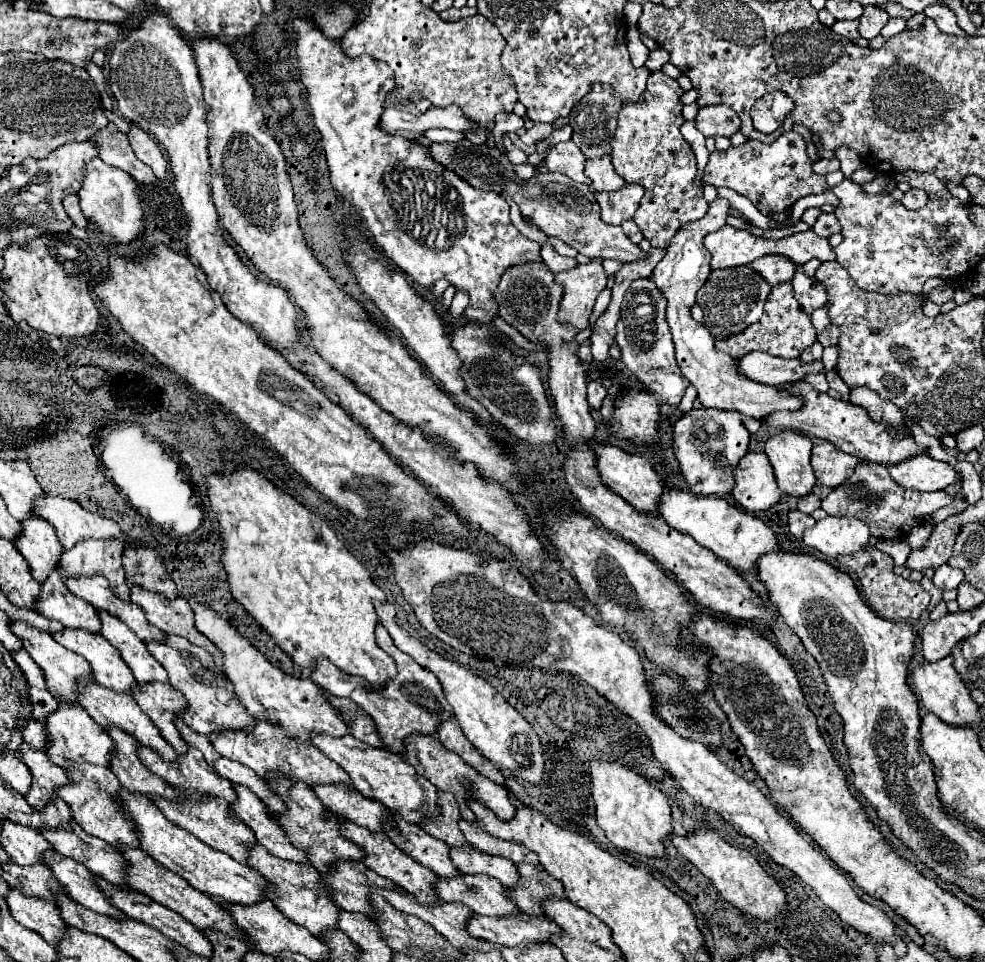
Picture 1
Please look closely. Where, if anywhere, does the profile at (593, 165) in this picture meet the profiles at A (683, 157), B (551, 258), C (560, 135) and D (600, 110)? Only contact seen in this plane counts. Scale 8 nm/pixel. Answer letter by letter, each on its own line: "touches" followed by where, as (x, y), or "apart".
A: touches (615, 171)
B: apart
C: apart
D: touches (597, 157)

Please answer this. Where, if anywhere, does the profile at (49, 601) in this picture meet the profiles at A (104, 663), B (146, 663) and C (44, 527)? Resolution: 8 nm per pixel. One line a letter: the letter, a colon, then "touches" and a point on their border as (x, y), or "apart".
A: touches (82, 629)
B: touches (99, 620)
C: touches (49, 575)

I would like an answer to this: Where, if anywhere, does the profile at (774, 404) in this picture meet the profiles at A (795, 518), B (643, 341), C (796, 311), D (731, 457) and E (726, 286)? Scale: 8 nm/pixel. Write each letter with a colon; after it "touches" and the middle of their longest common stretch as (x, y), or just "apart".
A: apart
B: touches (669, 330)
C: touches (723, 352)
D: touches (725, 410)
E: touches (702, 286)

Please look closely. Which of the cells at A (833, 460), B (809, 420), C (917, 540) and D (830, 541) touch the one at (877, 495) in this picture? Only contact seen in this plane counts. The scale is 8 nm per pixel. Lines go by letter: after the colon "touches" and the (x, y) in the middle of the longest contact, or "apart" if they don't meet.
A: touches (847, 477)
B: touches (874, 462)
C: touches (916, 525)
D: touches (853, 517)

